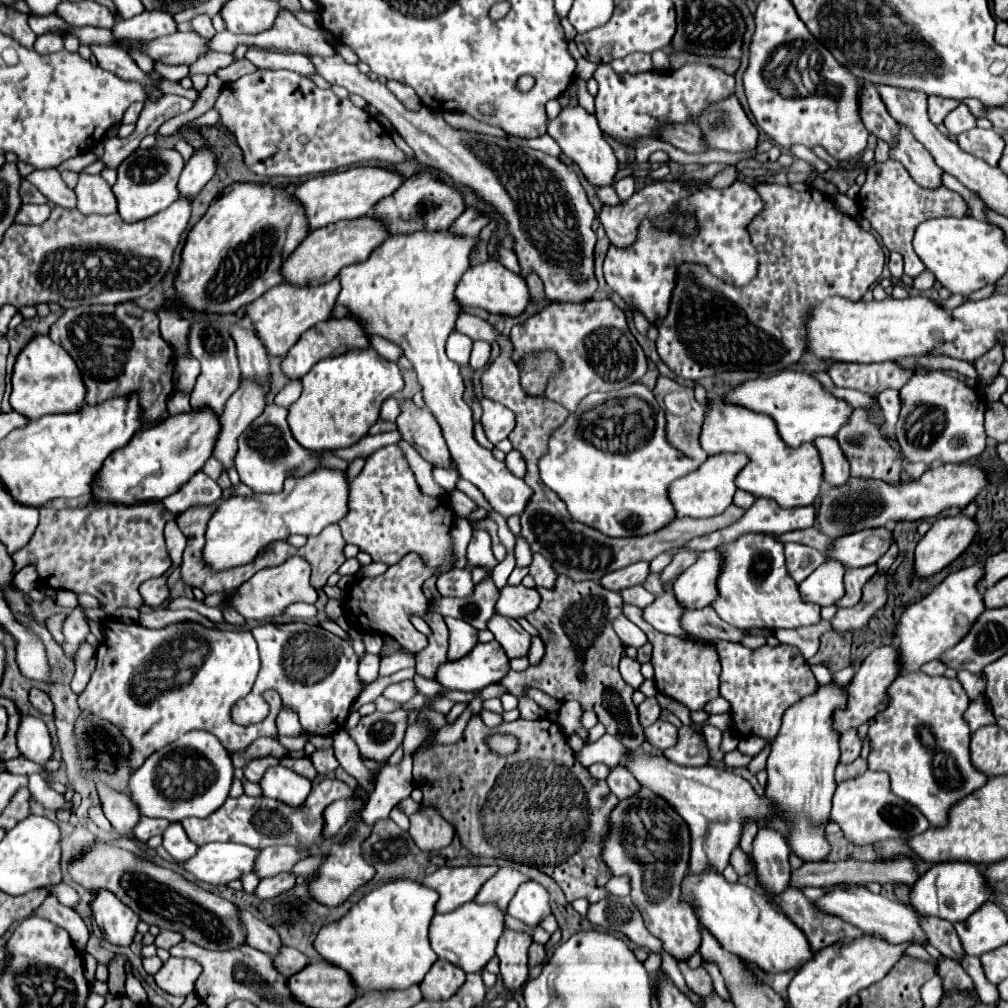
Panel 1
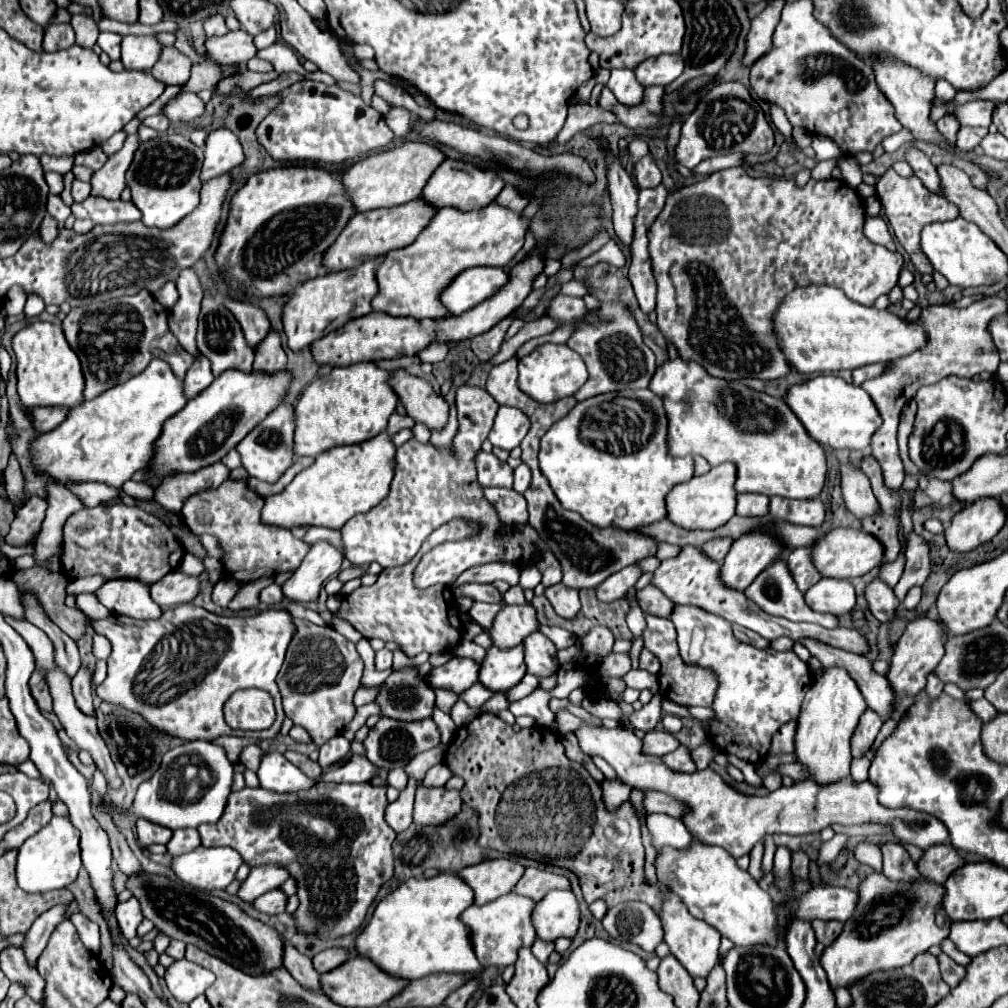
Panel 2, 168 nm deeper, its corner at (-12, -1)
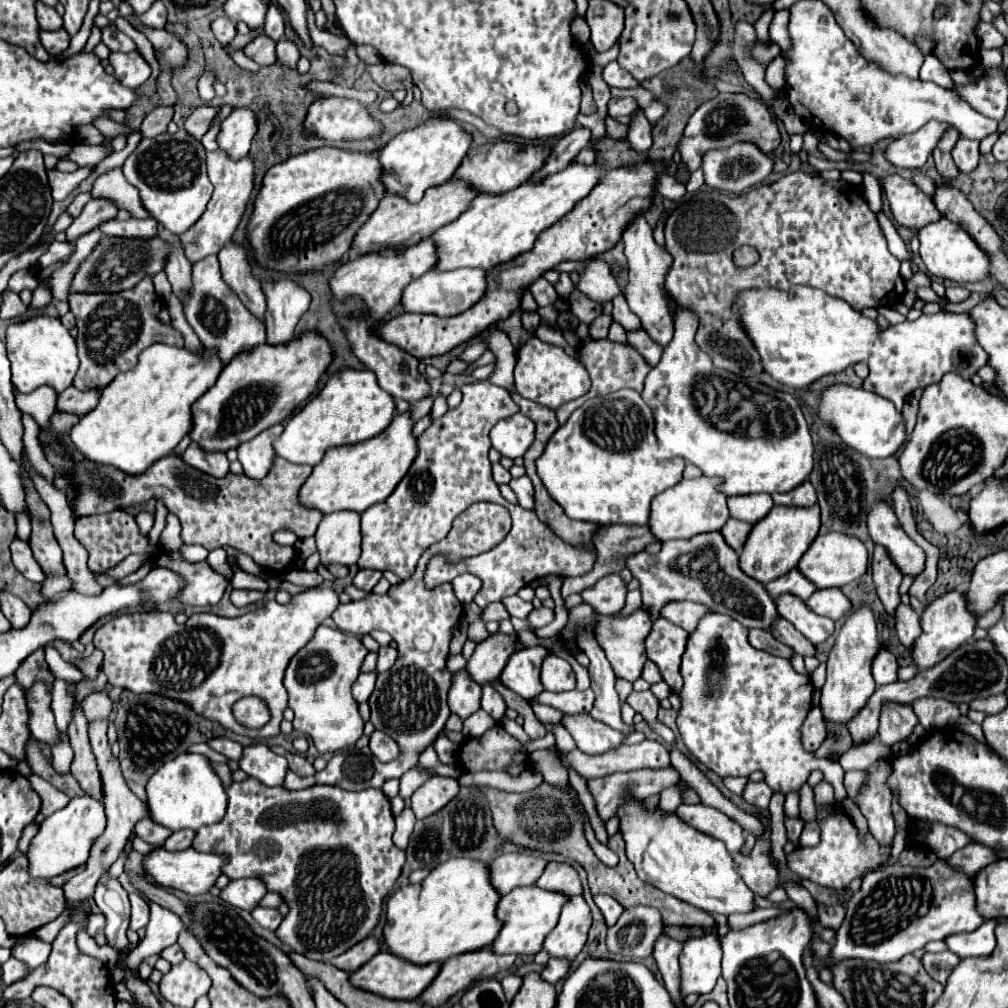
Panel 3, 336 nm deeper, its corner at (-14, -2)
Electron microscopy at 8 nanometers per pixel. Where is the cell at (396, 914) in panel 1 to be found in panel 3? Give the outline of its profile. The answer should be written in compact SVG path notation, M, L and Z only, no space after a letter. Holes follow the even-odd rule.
M466 857L448 859L446 863L432 869L430 875L422 883L406 885L388 899L388 903L386 903L388 923L384 927L386 945L398 957L410 959L418 965L426 965L432 961L446 961L454 955L482 949L488 943L492 943L502 929L502 921L496 917L496 907L498 907L500 899L502 899L502 895L494 889L492 881L490 881L490 869L484 861L466 859Z

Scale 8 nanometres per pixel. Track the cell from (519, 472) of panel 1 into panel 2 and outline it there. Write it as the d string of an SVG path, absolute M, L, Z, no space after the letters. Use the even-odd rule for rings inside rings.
M520 464L516 470L514 470L514 490L518 494L526 492L528 486L530 486L530 480L532 480L532 474L530 474L530 468L526 464Z

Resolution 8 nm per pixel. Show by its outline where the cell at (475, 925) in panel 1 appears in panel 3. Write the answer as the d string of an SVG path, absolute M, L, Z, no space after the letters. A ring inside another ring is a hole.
M536 885L516 887L510 893L506 893L502 897L502 901L498 903L498 919L504 921L504 927L494 941L494 951L500 955L504 955L504 953L516 953L516 955L538 953L538 949L542 949L546 935L556 925L560 909L568 901L570 901L570 895L546 891L546 889L540 889Z

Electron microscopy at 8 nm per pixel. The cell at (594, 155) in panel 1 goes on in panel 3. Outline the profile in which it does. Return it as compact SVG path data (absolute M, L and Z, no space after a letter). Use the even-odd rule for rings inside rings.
M638 215L638 219L624 231L622 241L626 245L626 257L628 257L628 267L630 267L630 283L624 289L626 303L632 313L638 315L642 329L656 341L658 345L668 345L674 333L674 323L668 307L670 293L664 287L666 275L672 267L672 255L666 251L664 245L658 245L652 235L652 227L646 223L644 215Z

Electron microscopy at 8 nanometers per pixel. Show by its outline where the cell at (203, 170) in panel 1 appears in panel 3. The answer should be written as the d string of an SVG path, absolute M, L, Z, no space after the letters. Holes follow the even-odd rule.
M238 107L222 121L218 145L228 155L232 155L232 159L242 159L250 151L250 143L252 137L256 135L256 129L258 127L256 127L254 111L246 107Z

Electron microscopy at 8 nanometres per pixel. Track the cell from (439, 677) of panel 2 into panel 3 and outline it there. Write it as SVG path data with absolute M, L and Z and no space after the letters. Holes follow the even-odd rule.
M464 669L454 673L454 683L448 695L448 705L454 715L458 715L462 721L470 717L474 711L480 709L480 697L480 687L476 683L470 683L470 677Z

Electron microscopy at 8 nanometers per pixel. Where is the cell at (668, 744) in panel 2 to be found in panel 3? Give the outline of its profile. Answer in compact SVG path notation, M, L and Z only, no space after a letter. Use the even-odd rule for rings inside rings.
M648 739L638 743L638 745L626 745L624 743L624 745L620 745L616 749L610 749L602 755L586 755L580 749L574 749L570 753L560 751L560 761L562 761L562 767L566 771L572 767L580 777L586 777L586 779L606 777L606 775L612 775L612 773L626 773L626 771L634 771L634 769L666 769L666 767L672 767L668 749L662 743L648 741Z

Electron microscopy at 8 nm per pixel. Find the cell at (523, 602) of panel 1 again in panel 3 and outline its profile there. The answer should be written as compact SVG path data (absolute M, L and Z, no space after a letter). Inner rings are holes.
M494 633L488 639L480 641L464 667L470 679L478 685L496 681L506 661L514 653L514 641L516 641L514 635L504 635L504 633Z

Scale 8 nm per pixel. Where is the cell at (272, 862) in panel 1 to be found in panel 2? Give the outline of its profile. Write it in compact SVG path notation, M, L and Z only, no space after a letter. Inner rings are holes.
M282 864L254 866L250 870L250 876L242 882L238 896L246 902L254 902L254 898L262 896L264 892L280 888L288 878L290 878L290 872Z

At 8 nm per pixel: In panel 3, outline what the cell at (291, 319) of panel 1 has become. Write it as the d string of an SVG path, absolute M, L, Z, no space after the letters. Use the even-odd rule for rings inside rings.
M432 237L422 239L420 243L410 247L388 247L388 249L364 253L364 255L358 255L356 259L350 259L334 273L334 277L330 279L332 297L334 301L338 301L338 299L346 299L346 295L360 295L362 299L366 299L366 307L374 311L374 319L382 321L382 317L394 305L400 303L404 287L410 281L434 269L436 263L438 263L438 253L436 253L436 245Z

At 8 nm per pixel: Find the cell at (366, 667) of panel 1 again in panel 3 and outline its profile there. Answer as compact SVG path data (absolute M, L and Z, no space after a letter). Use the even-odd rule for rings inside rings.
M380 647L378 651L378 671L386 671L394 665L396 661L396 649L394 647Z

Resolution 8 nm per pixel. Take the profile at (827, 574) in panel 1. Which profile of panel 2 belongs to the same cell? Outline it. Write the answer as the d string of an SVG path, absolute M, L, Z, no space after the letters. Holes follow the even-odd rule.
M822 578L804 596L806 604L812 610L830 612L834 616L848 614L856 604L854 586L848 580L838 580L838 578Z

